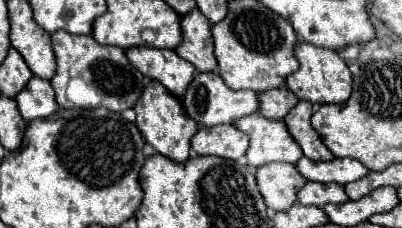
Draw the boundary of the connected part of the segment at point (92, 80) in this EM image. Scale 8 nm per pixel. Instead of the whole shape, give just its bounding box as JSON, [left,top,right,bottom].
[51,31,143,113]

